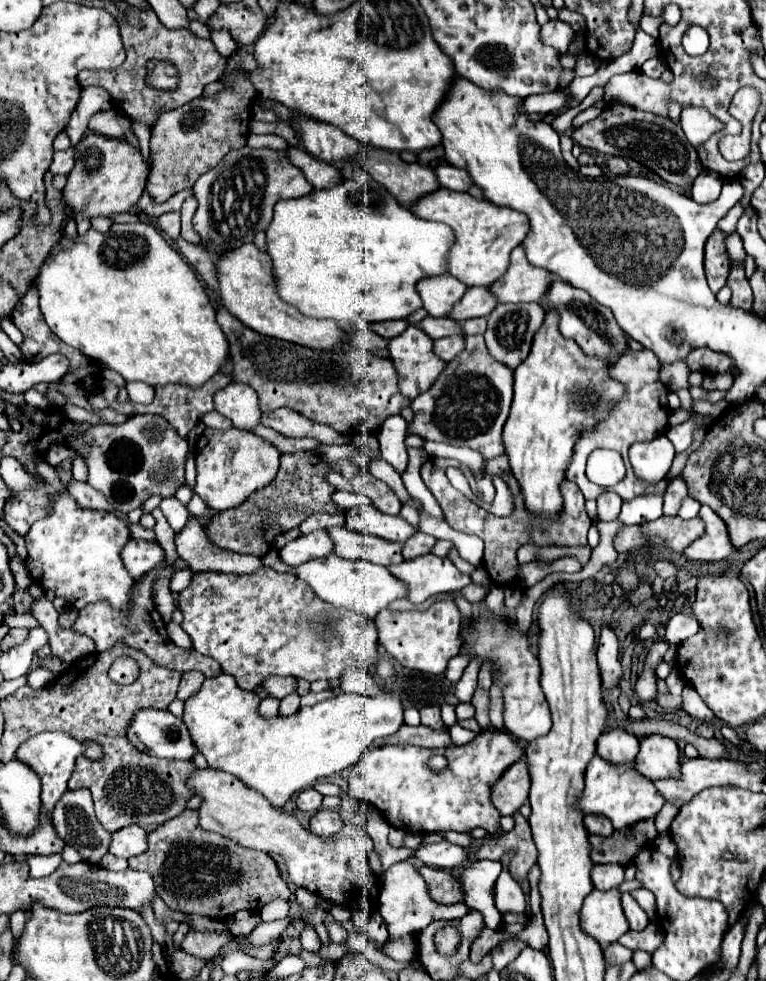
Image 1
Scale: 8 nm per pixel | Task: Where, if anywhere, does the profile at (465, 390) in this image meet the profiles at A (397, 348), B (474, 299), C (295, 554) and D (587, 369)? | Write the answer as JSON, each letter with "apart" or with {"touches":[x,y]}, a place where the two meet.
{"A":{"touches":[430,384]},"B":"apart","C":"apart","D":{"touches":[508,413]}}

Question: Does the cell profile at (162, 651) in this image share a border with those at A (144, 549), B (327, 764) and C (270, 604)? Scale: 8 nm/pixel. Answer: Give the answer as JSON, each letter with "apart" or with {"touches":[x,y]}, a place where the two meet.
{"A":{"touches":[149,571]},"B":{"touches":[213,676]},"C":{"touches":[210,657]}}

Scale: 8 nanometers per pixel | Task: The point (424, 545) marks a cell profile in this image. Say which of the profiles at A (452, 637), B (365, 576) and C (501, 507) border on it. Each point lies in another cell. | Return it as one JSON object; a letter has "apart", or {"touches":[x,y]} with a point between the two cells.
{"A":"apart","B":"apart","C":"apart"}

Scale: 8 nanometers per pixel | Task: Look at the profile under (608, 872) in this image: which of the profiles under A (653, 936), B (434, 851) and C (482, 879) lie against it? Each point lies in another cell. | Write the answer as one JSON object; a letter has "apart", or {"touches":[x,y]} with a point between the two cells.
{"A":"apart","B":"apart","C":"apart"}

